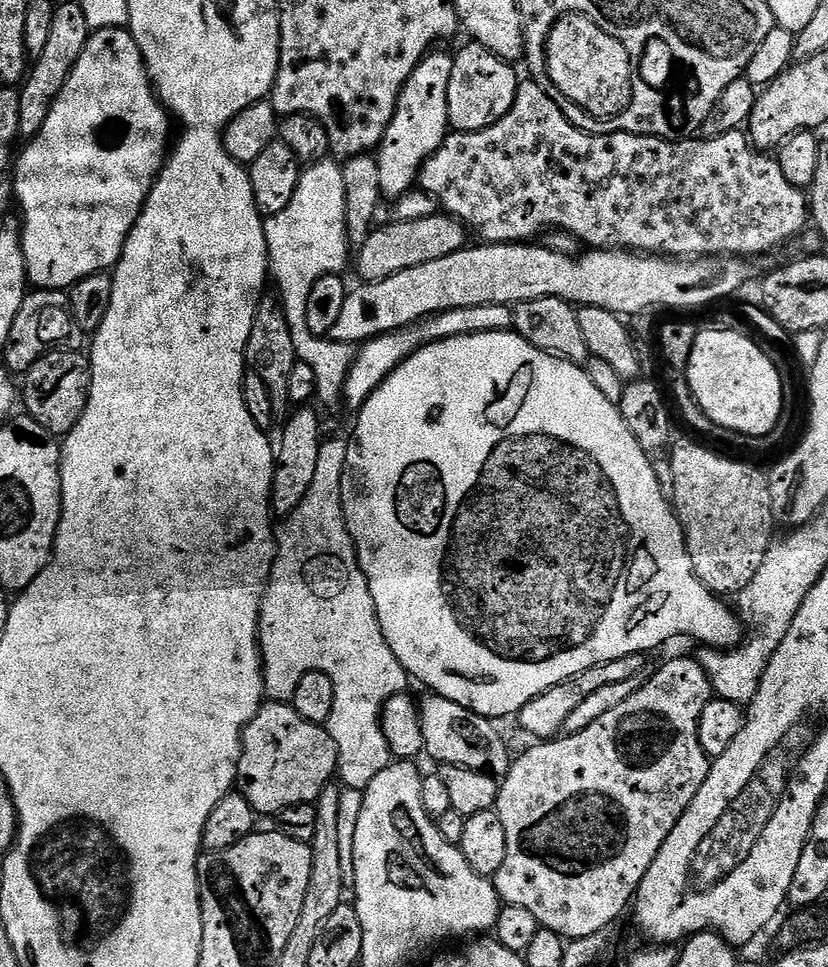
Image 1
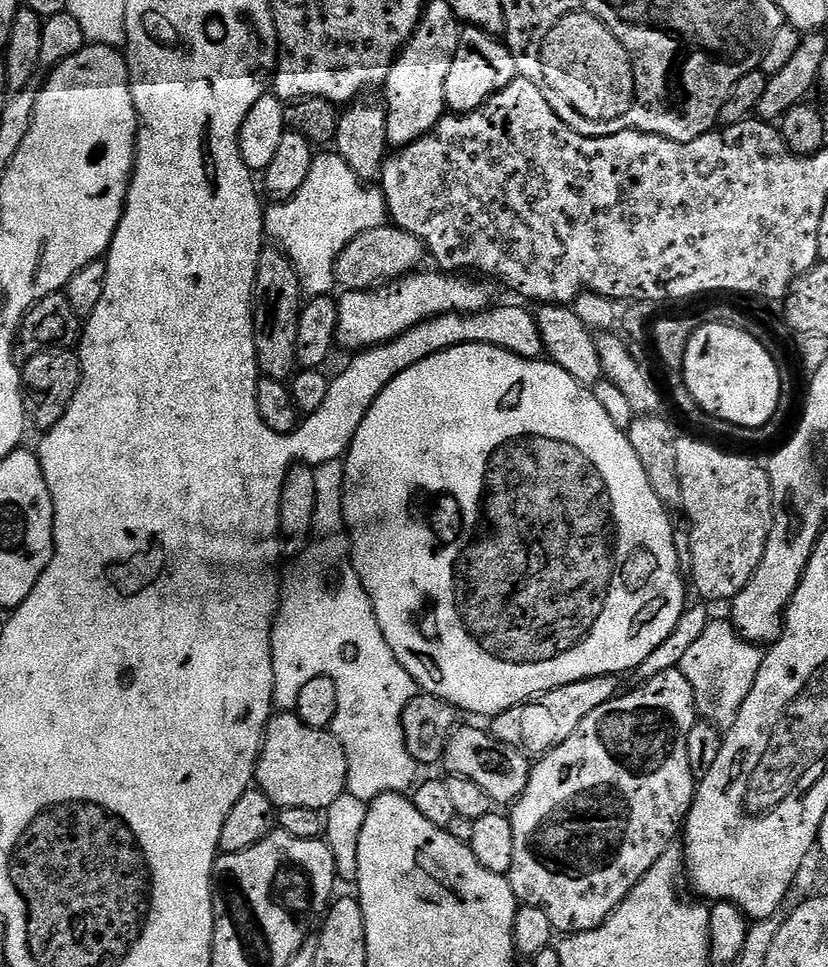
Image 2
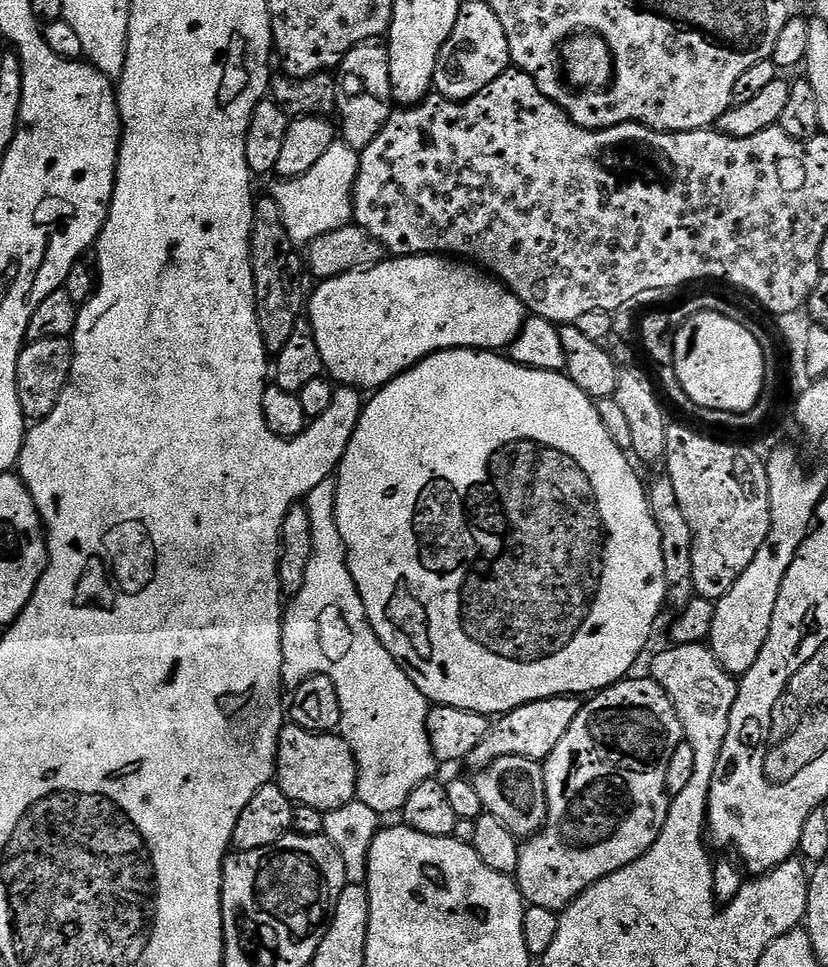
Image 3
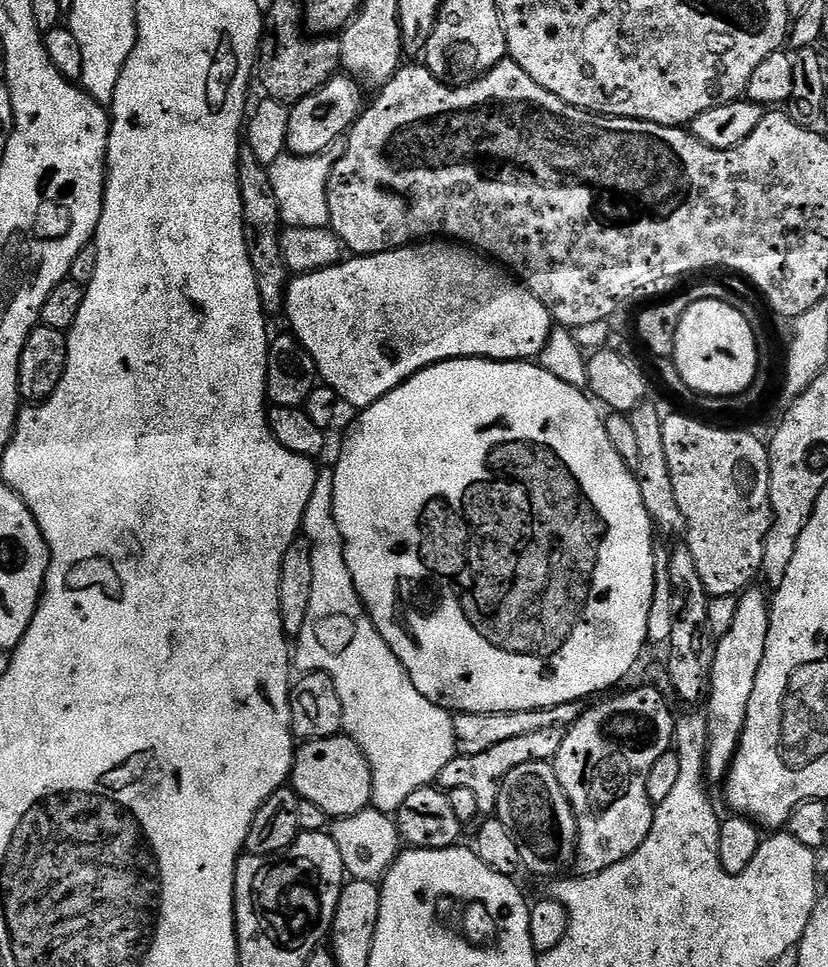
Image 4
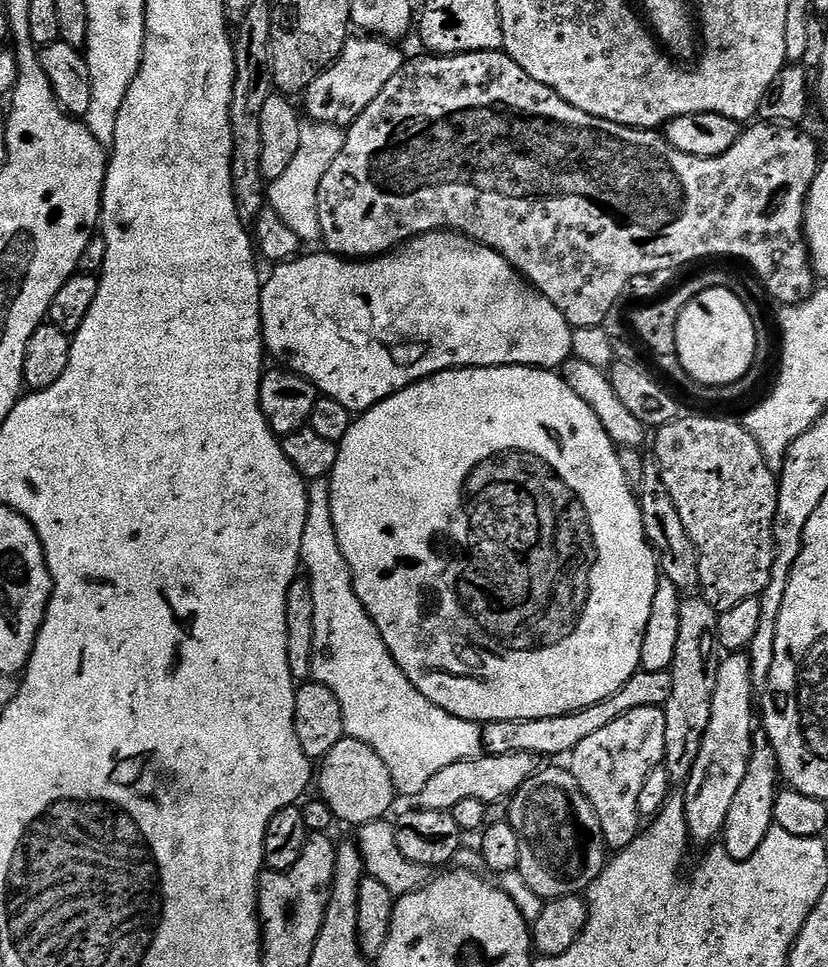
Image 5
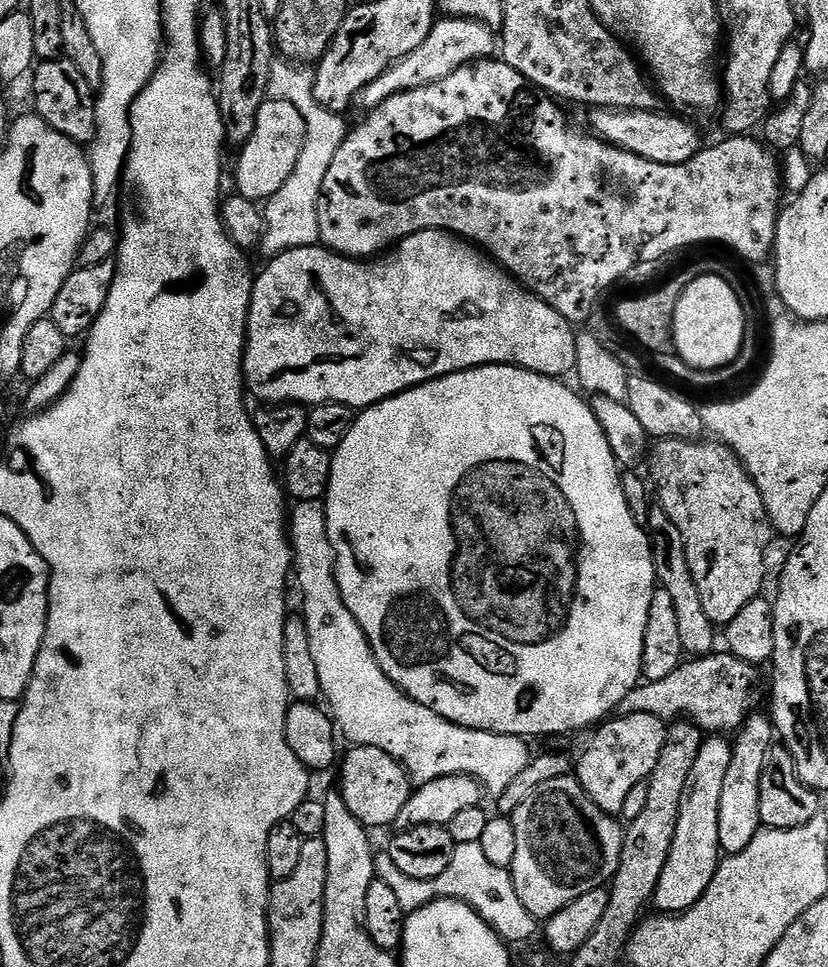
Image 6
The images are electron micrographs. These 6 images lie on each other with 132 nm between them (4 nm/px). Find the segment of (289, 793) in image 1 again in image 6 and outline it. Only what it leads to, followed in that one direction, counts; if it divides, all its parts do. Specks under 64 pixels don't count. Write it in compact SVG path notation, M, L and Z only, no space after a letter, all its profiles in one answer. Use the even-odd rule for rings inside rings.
M357 744L349 747L349 752L342 756L340 768L339 791L354 818L362 822L369 830L395 825L402 806L406 806L408 797L414 791L413 781L400 763L390 754L378 750L374 746ZM344 760L344 765L343 764Z

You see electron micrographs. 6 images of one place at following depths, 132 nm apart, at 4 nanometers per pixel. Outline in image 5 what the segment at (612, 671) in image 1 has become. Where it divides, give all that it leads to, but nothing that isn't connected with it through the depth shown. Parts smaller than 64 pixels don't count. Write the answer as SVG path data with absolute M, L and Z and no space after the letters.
M481 754L474 760L454 762L454 766L445 766L422 786L420 793L415 796L415 803L422 810L442 810L451 812L458 802L465 798L478 798L483 804L493 804L499 800L507 801L535 772L542 767L541 757L534 754L502 754L501 756L489 756Z

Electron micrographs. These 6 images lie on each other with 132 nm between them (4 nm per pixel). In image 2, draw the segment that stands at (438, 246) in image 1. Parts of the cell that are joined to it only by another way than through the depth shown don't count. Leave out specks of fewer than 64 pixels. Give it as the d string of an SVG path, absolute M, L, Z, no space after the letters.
M395 226L366 230L366 234L358 234L358 238L354 238L354 242L350 242L346 250L338 254L336 284L350 292L362 292L365 288L398 280L417 271L423 265L420 264L423 260L426 260L424 243L414 238L414 234Z

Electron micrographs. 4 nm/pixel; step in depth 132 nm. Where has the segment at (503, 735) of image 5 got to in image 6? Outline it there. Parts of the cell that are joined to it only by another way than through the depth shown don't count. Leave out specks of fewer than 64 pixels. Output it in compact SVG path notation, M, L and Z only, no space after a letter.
M728 650L688 658L666 678L637 684L626 698L622 698L618 712L622 716L650 714L665 722L687 718L705 734L730 734L737 731L751 713L752 692L758 682L758 672L755 665Z

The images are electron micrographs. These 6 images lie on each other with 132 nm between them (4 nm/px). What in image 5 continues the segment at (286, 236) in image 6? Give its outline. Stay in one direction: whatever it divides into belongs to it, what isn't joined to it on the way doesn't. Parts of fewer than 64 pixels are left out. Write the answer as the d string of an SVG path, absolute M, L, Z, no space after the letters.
M304 122L300 125L300 149L294 154L290 166L277 180L271 181L266 188L266 204L298 234L302 242L320 240L322 234L322 222L318 222L318 186L322 186L322 178L326 170L330 170L330 162L342 154L345 129L335 128L329 124L317 124Z

